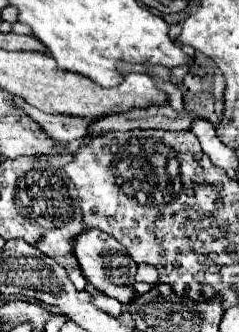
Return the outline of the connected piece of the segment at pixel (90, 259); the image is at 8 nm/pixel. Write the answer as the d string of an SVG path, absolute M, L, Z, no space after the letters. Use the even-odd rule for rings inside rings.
M90 228L80 232L74 238L74 256L78 258L78 264L86 276L86 280L96 286L106 296L112 296L120 300L122 304L126 300L134 298L134 274L136 274L136 262L130 260L128 254L120 254L116 248L116 240L112 240L106 232L100 232L98 228Z

